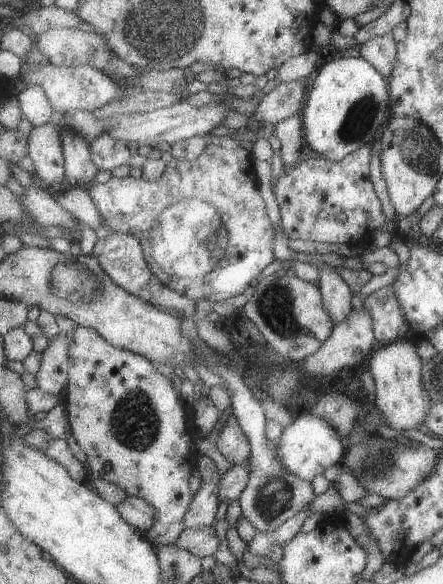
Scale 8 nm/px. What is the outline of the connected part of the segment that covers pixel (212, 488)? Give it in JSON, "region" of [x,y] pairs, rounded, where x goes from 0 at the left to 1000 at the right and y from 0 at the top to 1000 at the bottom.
{"region":[[[451,781],[445,788],[445,805],[454,818],[454,834],[438,849],[438,858],[418,882],[420,904],[449,899],[483,899],[494,870],[492,848],[501,815],[490,808],[490,798],[474,783]]]}

